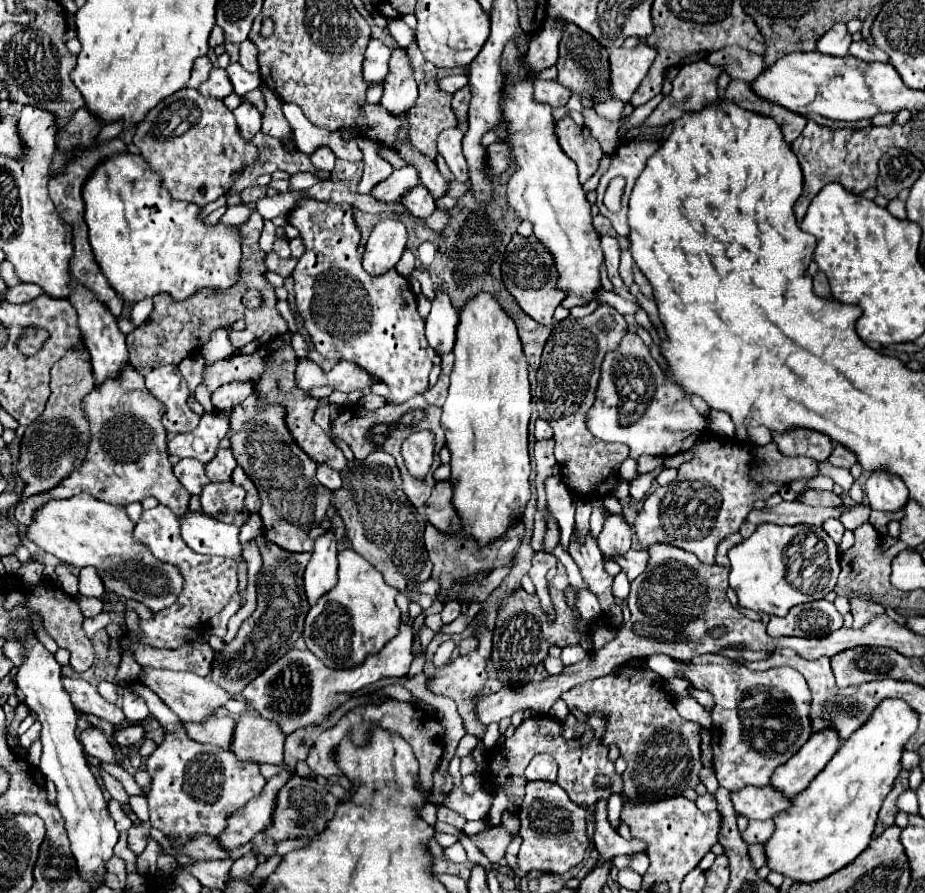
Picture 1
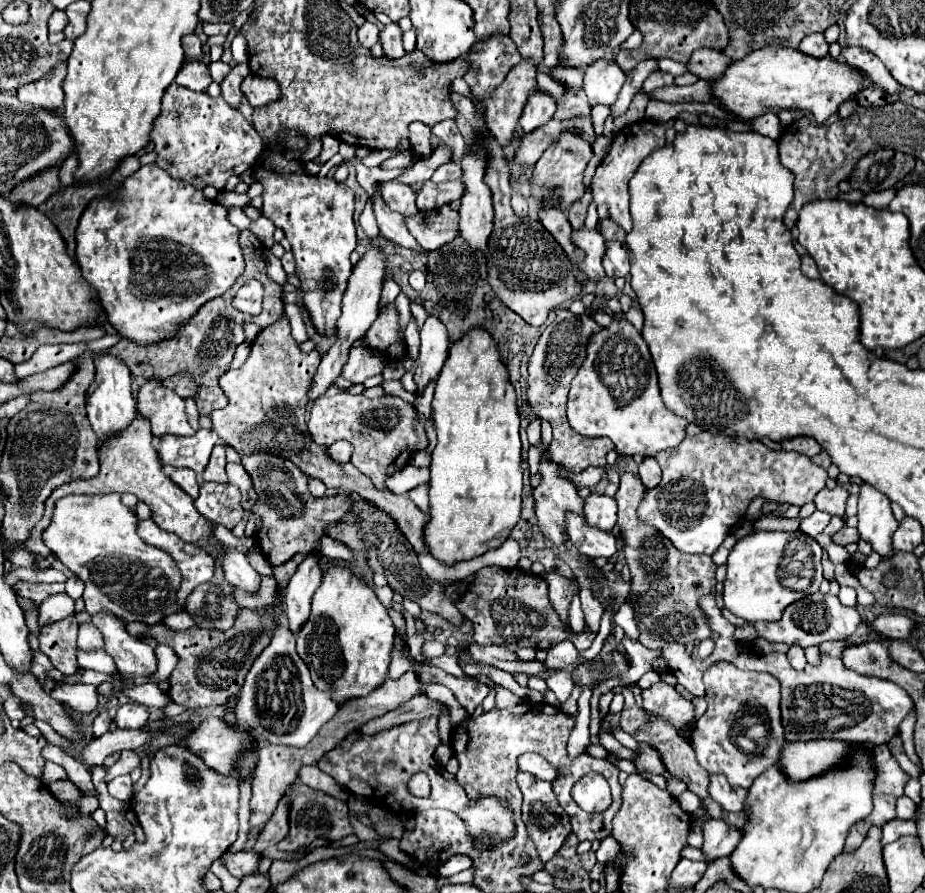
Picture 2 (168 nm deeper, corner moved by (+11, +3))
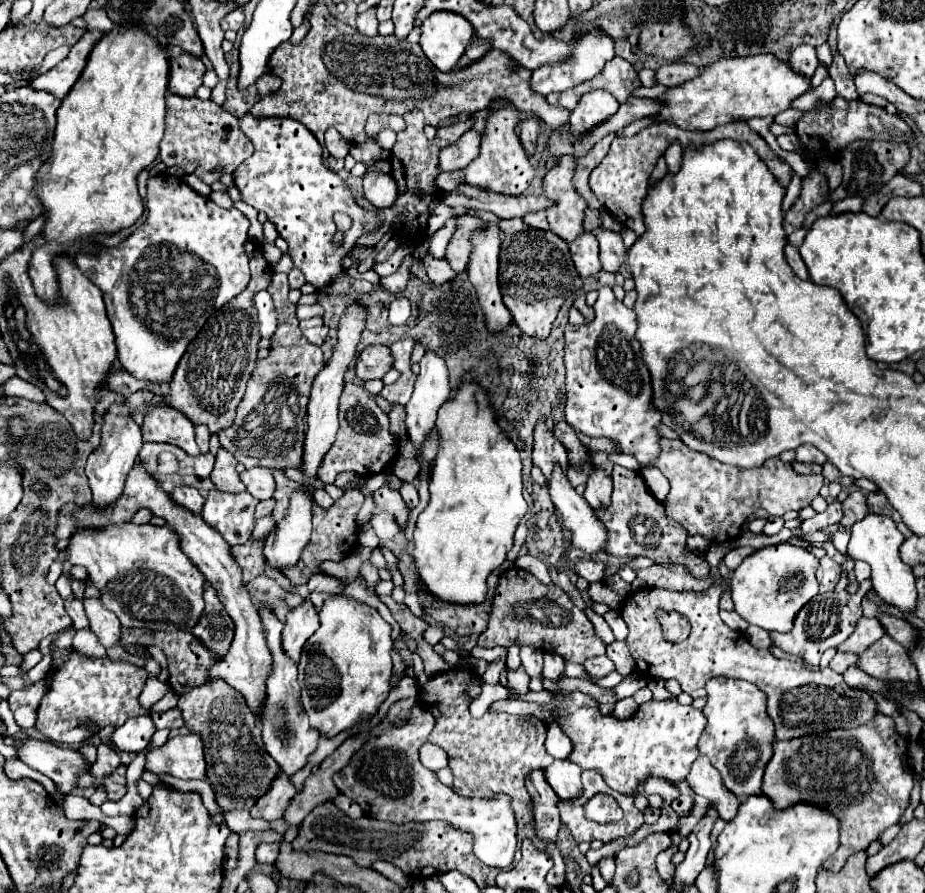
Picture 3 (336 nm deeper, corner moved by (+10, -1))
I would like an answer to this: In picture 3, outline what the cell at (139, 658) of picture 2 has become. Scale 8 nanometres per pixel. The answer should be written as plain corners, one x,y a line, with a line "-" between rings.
84,598
84,608
86,608
86,616
90,620
90,630
96,634
98,642
104,648
112,648
112,646
122,646
120,644
120,620
116,618
116,614
108,612
102,602
98,598

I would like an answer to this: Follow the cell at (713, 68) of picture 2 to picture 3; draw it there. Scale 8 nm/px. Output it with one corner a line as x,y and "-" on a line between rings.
672,62
672,64
660,66
658,72
656,72
656,78
658,78
658,84
678,86
682,82
688,82
688,80
696,78
700,72
702,72
702,68
698,68
694,64
688,64
688,62

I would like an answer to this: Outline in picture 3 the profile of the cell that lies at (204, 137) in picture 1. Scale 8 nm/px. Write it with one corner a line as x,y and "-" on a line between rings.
166,94
166,134
160,142
160,160
166,168
178,166
186,174
196,174
206,184
218,182
224,174
232,174
246,158
252,156
252,142
240,132
238,118
212,100
202,102
198,98
186,98
178,94

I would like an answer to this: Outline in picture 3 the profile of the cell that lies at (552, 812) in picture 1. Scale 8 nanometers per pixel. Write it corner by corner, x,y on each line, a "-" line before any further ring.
532,770
526,776
526,790
532,798
532,810
534,810
534,828
536,836
546,842
556,842
560,832
560,814
556,808
558,796
556,792
544,782
542,770

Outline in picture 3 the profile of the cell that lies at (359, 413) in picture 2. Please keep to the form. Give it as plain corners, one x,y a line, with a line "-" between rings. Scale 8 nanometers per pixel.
346,384
340,396
340,430
336,442
326,452
320,464
320,478
326,484
334,484
336,474
348,470
358,476
372,476
378,472
392,470
398,456
398,438
390,432
388,414
374,402
372,394
366,392
362,386

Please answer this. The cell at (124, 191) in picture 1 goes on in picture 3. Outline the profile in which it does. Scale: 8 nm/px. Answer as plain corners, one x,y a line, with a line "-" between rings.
158,174
158,176
150,176
148,178
148,218
142,226
138,226
128,238
124,238
118,246
114,248
108,248
104,244
96,244
90,252
80,252
76,256
76,264
78,268
82,270
84,276
88,276
102,292
104,292
104,304
106,304
106,310
108,310
108,320
112,324
112,330
114,330
114,336
116,336
116,348
118,348
118,360
120,364
132,372
136,378
140,380
156,380
156,382
166,382
172,372
176,370
188,342
192,342
192,338
196,338
196,334
200,332
200,328
204,326
204,322
216,312
220,310
226,302
230,302
234,296
238,296
246,284
250,282
250,268
248,268
248,256
244,252
244,242
248,240
248,218
236,210
236,208
230,208
230,210
224,210
220,206
216,206
210,198
204,198
200,194
196,194
182,178
178,176
168,176
168,174

